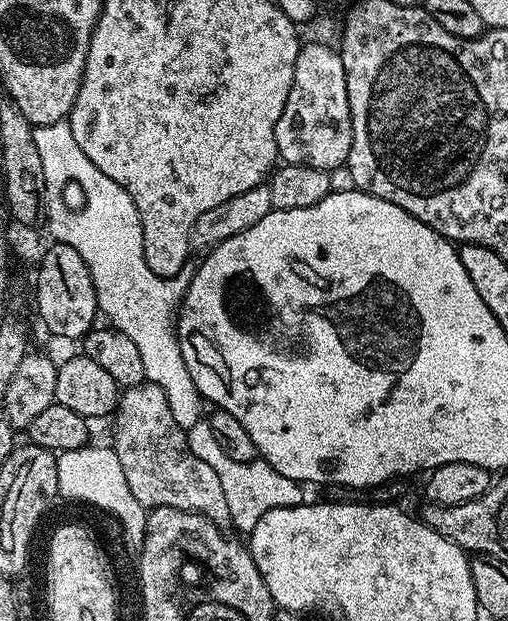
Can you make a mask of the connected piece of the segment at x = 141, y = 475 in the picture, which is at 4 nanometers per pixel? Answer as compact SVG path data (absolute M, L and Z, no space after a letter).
M143 382L123 389L116 405L115 420L114 449L122 462L127 485L144 509L170 506L197 512L221 526L231 521L222 481L214 474L214 469L190 450L187 431L174 422L174 414L170 414L170 405L166 403L166 394L162 394L161 387Z

